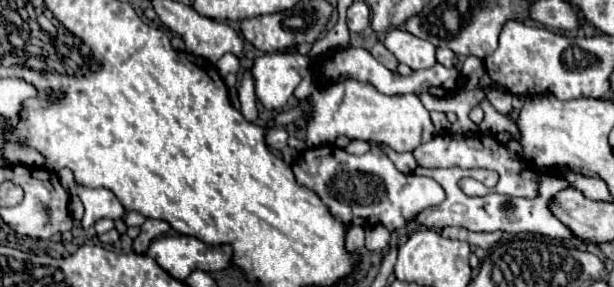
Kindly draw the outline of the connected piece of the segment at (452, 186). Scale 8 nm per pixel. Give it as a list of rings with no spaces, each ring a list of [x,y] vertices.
[[[417,167],[413,171],[415,175],[425,175],[425,177],[433,177],[447,193],[447,199],[435,207],[423,209],[421,213],[415,215],[415,223],[425,225],[429,229],[441,231],[443,227],[465,227],[469,231],[507,231],[507,233],[539,233],[545,237],[553,237],[553,239],[571,239],[571,231],[567,231],[567,227],[563,227],[563,223],[559,223],[559,219],[555,219],[555,215],[551,215],[547,203],[551,201],[551,195],[555,195],[555,191],[561,191],[563,187],[569,187],[569,183],[565,183],[559,177],[553,175],[543,175],[539,177],[539,195],[535,199],[525,199],[525,197],[509,197],[509,195],[485,195],[485,197],[467,197],[457,181],[463,177],[463,169],[423,169]]]

